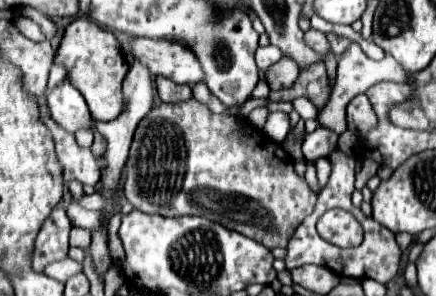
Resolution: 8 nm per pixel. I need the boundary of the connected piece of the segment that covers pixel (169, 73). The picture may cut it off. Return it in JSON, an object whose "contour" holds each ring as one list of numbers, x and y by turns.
{"contour":[[132,38,130,46,134,58,138,58,154,76,166,76,178,84,196,84,204,80,194,54,176,42]]}

